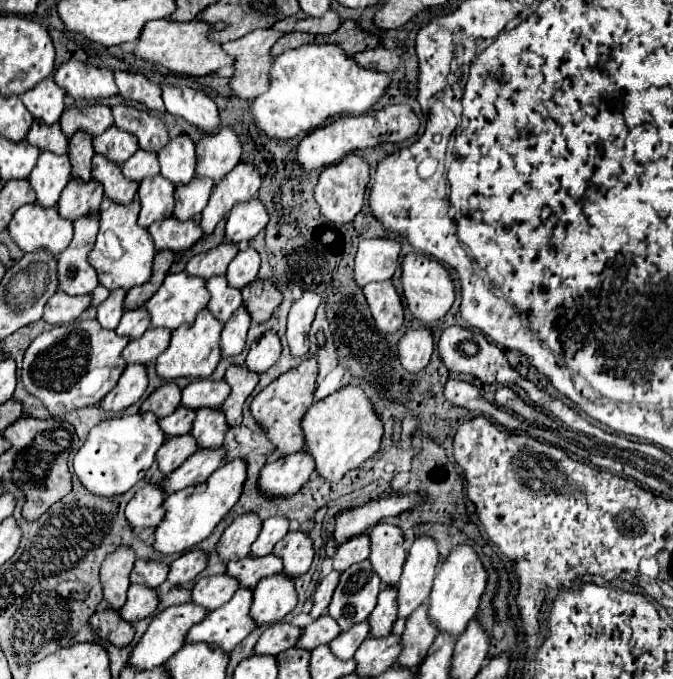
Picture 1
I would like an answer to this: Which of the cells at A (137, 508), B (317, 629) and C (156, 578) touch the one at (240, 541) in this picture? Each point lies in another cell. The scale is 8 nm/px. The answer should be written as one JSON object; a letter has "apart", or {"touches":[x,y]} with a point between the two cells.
{"A":"apart","B":"apart","C":"apart"}

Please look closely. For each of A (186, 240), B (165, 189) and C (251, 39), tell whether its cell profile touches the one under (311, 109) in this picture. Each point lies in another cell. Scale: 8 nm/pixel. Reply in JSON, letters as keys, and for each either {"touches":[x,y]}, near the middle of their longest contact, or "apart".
{"A":"apart","B":"apart","C":{"touches":[268,81]}}

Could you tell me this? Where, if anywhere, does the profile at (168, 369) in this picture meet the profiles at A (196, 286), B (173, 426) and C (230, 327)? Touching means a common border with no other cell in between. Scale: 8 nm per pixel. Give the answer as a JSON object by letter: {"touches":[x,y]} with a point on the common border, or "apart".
{"A":{"touches":[191,322]},"B":"apart","C":{"touches":[220,339]}}

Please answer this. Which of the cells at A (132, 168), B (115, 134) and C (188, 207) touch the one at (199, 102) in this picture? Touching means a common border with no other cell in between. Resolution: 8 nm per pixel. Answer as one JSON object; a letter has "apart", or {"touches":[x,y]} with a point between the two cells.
{"A":"apart","B":"apart","C":"apart"}

